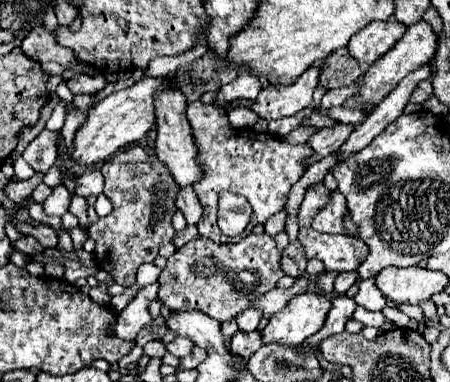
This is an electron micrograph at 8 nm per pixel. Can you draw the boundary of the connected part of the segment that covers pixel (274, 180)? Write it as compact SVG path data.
M201 100L191 102L187 106L187 120L191 122L195 144L199 148L197 162L201 164L203 178L193 184L193 190L203 206L203 218L197 222L199 236L209 238L213 242L239 242L241 236L225 236L217 228L217 194L221 190L229 190L235 194L243 194L253 208L253 218L245 228L251 234L253 226L265 224L269 216L283 210L289 198L291 186L303 176L303 156L309 156L311 148L305 144L287 144L281 138L269 132L255 132L247 128L233 128L227 120L227 112L219 110L213 104L205 104Z

